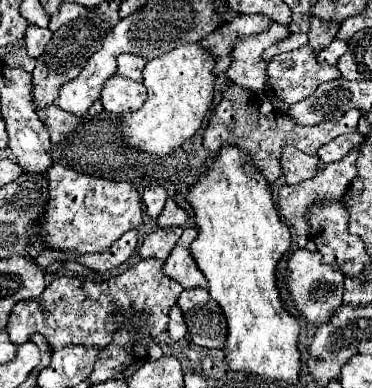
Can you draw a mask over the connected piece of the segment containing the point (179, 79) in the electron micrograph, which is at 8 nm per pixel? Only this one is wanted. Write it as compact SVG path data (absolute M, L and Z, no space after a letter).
M184 43L170 53L150 59L144 67L148 99L138 111L126 113L126 131L120 131L124 137L122 141L154 157L164 157L192 137L200 129L214 101L214 63L212 53L208 53L200 43Z

